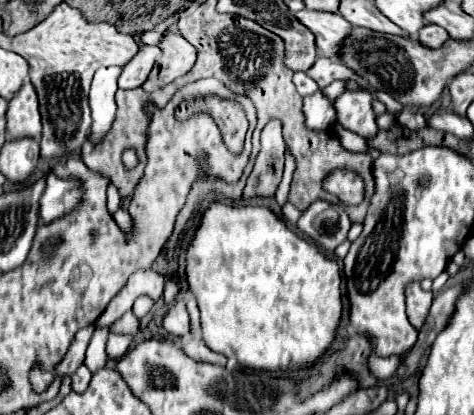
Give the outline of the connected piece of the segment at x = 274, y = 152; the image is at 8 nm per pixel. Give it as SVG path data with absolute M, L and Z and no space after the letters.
M270 120L260 134L260 152L254 162L254 170L248 176L248 184L244 190L244 198L274 196L284 170L284 138L282 124L278 120Z

